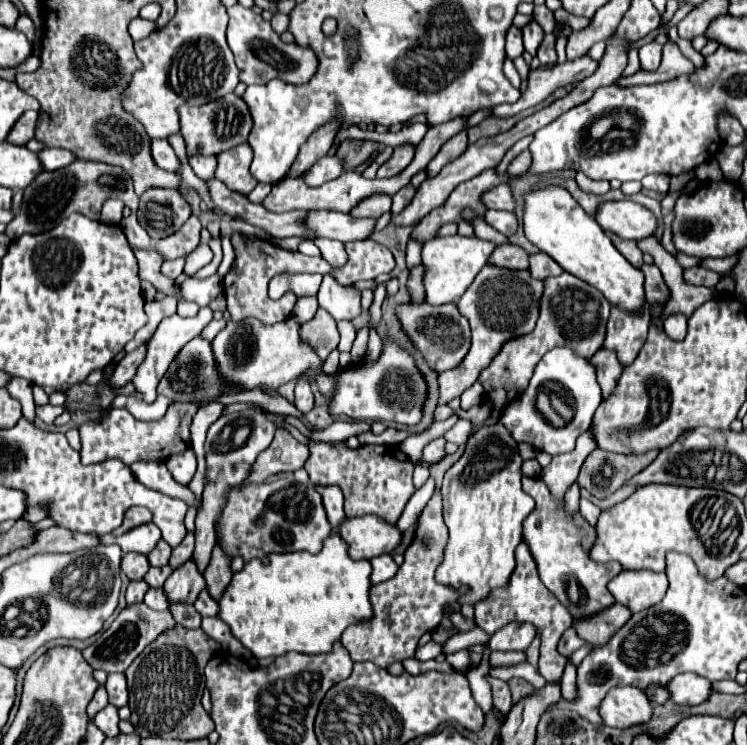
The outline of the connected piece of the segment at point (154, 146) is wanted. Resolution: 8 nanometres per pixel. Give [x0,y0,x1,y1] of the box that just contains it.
[150,139,180,171]

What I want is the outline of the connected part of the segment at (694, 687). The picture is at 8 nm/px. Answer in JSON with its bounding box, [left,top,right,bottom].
[668,673,714,705]

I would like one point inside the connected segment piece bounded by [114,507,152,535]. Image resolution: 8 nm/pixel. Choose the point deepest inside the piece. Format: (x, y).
(136, 517)

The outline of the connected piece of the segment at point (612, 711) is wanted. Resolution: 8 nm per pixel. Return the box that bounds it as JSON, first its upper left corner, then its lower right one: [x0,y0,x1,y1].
[600,687,654,729]

